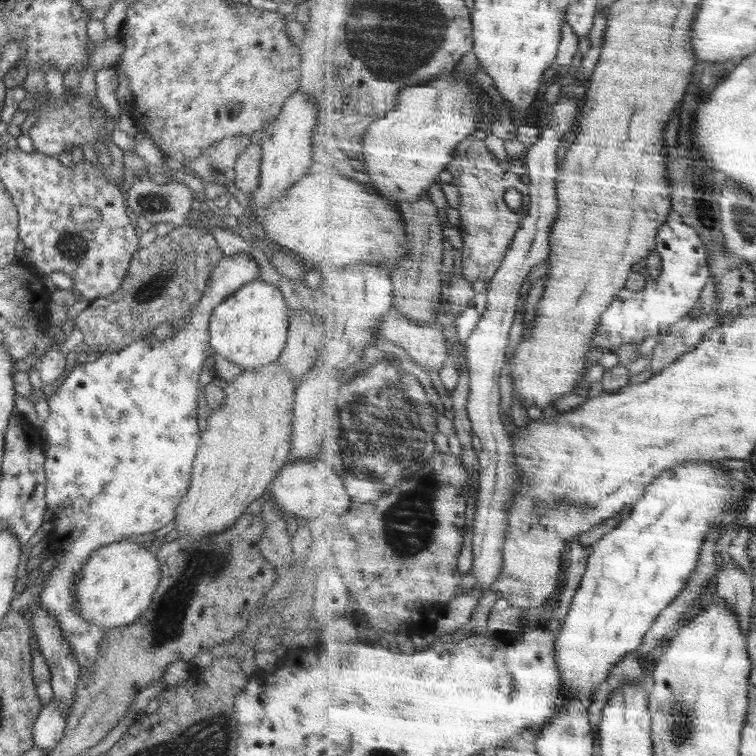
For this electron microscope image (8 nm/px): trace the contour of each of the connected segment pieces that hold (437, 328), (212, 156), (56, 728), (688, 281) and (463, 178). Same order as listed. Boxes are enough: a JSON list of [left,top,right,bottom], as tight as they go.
[[377,308,451,372],[186,134,250,186],[32,698,67,754],[592,211,713,353],[447,136,531,282]]

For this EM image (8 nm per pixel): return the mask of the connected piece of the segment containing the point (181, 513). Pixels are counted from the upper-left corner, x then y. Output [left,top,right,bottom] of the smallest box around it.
[172,359,295,537]

